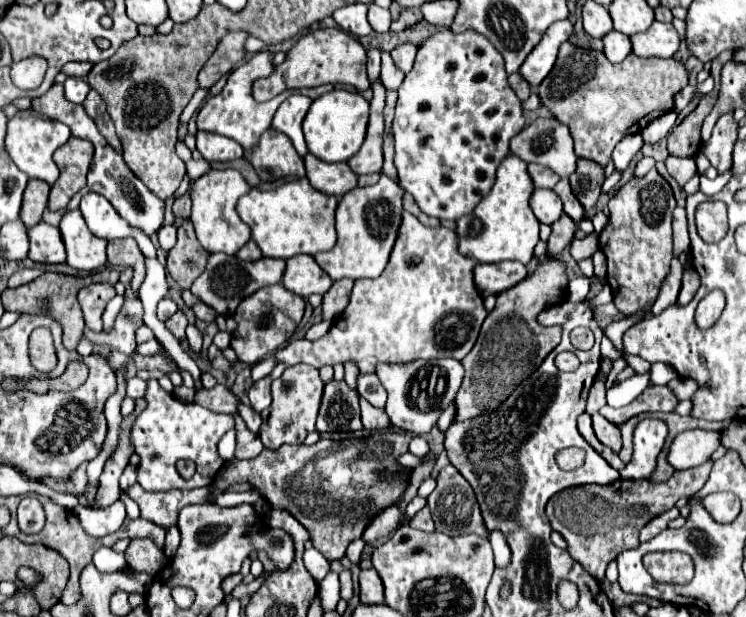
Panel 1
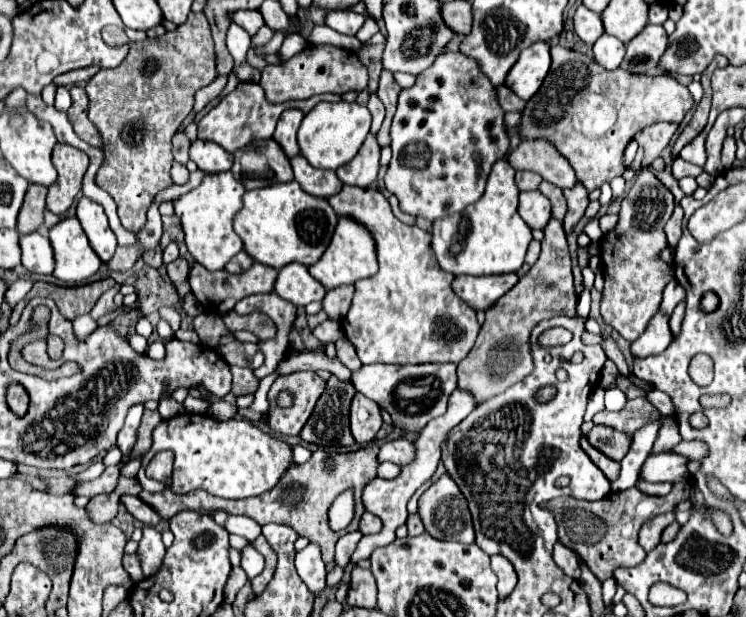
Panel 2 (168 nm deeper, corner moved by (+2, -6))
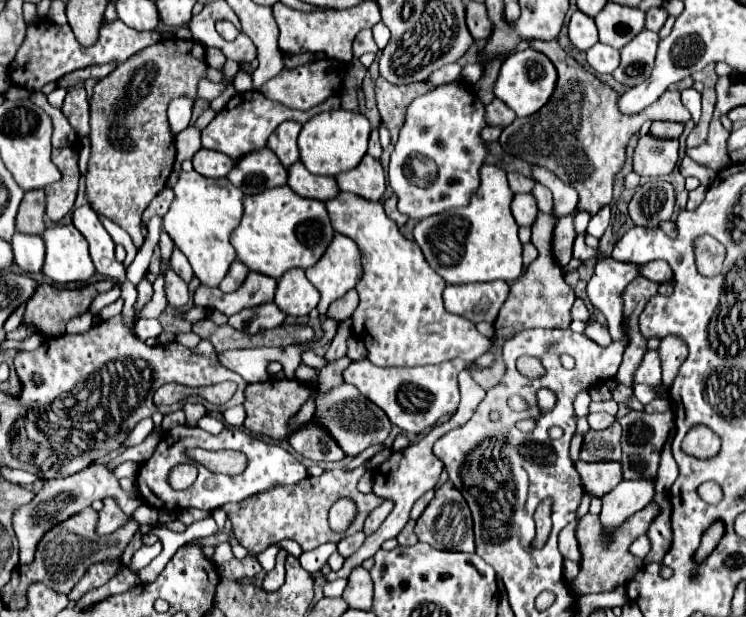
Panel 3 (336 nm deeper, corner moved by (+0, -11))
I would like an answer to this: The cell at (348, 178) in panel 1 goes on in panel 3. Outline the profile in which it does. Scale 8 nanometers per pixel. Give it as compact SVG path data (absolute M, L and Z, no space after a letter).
M302 161L294 163L288 169L288 185L302 197L308 199L318 199L318 201L328 201L334 199L340 189L336 185L334 177L320 177L310 173Z

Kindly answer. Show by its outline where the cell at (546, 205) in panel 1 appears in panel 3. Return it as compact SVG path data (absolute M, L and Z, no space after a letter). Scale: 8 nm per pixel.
M516 195L512 201L512 215L520 227L532 227L540 209L532 195Z

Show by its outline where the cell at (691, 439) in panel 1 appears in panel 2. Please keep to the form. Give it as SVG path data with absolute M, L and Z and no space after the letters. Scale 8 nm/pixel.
M660 452L650 454L646 462L640 468L640 478L646 482L686 482L690 478L686 470L686 458L672 454L672 452Z

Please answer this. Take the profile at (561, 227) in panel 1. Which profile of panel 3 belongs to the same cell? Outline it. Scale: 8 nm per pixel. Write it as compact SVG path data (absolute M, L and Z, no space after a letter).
M538 213L538 219L532 227L532 243L538 249L538 259L530 263L530 267L524 271L524 275L520 279L516 279L516 283L512 283L510 295L506 299L506 303L502 305L496 321L494 321L494 337L490 351L496 351L496 359L490 367L482 369L482 367L474 367L474 381L484 387L490 389L494 385L500 383L502 375L504 375L504 361L502 361L502 351L500 347L504 345L504 339L512 339L512 335L516 335L516 331L524 331L524 329L536 329L536 327L550 327L550 329L568 329L572 323L572 303L576 299L572 287L564 281L564 271L560 267L560 263L556 263L556 259L552 257L552 231L554 231L556 219L552 219L552 215L544 215Z

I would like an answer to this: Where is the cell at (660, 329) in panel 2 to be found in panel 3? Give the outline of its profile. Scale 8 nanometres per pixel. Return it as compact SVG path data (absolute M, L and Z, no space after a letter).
M648 349L644 353L644 359L640 363L640 369L634 375L634 383L648 383L648 385L658 385L660 383L660 369L662 361L656 349Z

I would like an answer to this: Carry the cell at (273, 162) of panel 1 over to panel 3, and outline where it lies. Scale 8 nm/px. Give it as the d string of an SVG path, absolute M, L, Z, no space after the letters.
M264 147L244 155L228 173L228 179L244 195L254 195L270 187L286 185L288 171L282 167L278 157L268 147Z

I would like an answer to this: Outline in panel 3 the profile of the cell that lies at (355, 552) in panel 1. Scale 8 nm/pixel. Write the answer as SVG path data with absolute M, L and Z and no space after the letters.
M356 533L356 535L350 535L350 537L344 537L340 543L338 543L338 553L342 557L350 557L352 553L356 553L360 549L360 545L364 543L366 535L364 533Z

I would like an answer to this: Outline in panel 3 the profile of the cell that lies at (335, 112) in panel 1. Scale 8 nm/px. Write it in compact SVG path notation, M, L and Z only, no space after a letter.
M344 109L318 113L300 131L300 137L298 137L300 161L314 175L334 177L338 173L354 169L362 161L368 149L368 137L370 137L370 121L362 113L344 111Z

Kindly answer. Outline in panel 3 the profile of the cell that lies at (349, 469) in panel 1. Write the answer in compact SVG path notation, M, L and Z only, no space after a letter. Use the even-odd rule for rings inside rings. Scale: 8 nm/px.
M364 461L360 467L348 471L348 469L324 469L324 473L320 477L306 477L300 483L294 485L286 485L286 487L276 487L270 489L266 493L260 495L252 495L250 499L244 499L240 503L228 503L222 509L226 511L228 519L232 521L232 529L234 535L238 539L240 545L244 545L250 551L250 557L238 561L230 561L226 565L220 567L220 577L222 579L232 579L232 581L246 581L252 579L254 575L258 575L262 569L258 565L258 561L254 559L256 553L264 551L266 547L282 541L282 539L294 539L296 543L300 543L300 547L304 551L310 551L314 547L318 547L320 543L340 543L340 539L344 539L346 535L358 533L362 531L362 525L368 515L380 507L380 503L384 503L384 499L380 499L378 495L364 495L356 489L356 483L360 481L360 477L366 473L366 463ZM340 497L352 497L358 505L358 517L356 521L350 525L348 531L344 533L334 533L328 529L328 509L332 507L332 503Z

